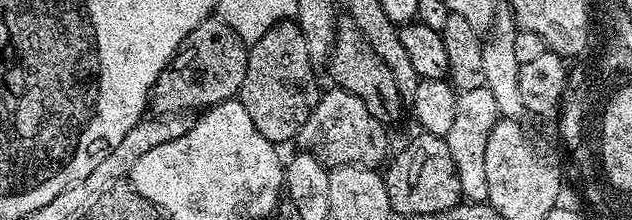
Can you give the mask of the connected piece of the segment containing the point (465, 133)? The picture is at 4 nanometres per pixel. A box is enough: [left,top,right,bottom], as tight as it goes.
[445,85,500,203]

